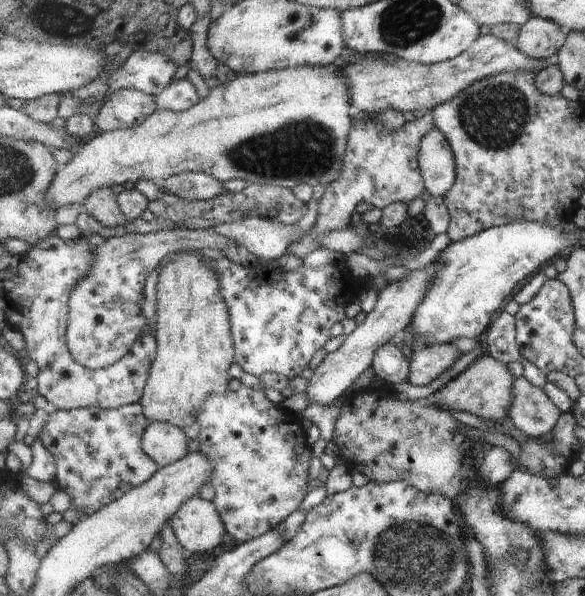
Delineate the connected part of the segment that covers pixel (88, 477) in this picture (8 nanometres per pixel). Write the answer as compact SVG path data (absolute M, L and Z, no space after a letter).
M139 403L118 409L90 406L75 410L54 410L50 414L50 421L46 422L38 436L50 451L50 455L56 459L57 481L71 498L71 509L82 511L86 516L94 515L128 491L148 483L160 471L161 466L142 447L142 435L148 427L148 422Z

